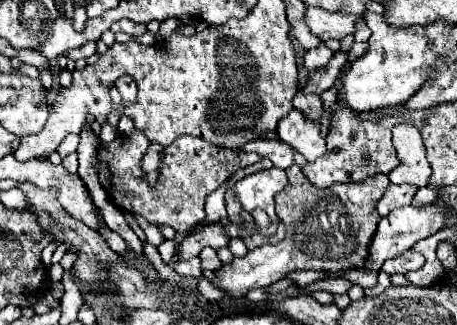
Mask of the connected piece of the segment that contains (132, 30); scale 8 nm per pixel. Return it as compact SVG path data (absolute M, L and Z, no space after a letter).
M120 19L120 21L116 21L112 27L110 27L114 33L118 33L118 31L124 31L124 33L130 33L130 35L144 35L148 29L146 29L146 25L138 25L138 23L132 23L132 21L128 21L128 19Z

